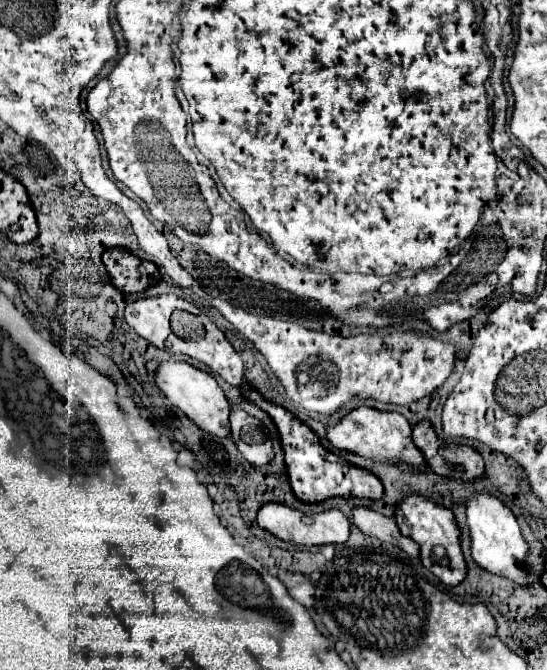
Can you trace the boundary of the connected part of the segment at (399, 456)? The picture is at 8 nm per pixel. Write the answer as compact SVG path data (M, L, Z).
M369 406L353 408L335 426L327 428L327 440L341 450L351 450L365 458L377 460L377 462L395 462L397 460L397 462L405 462L405 464L413 466L415 470L425 468L423 454L413 444L413 438L411 438L411 424L407 422L407 418L403 418L397 412L381 412L381 410L369 408Z

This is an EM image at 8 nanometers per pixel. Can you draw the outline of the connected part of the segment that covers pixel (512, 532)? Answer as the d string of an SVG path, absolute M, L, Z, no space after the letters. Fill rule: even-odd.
M487 490L477 492L467 498L465 502L465 516L467 516L467 526L469 526L469 538L471 538L471 554L473 560L483 566L485 570L507 576L509 580L517 584L525 584L525 572L523 572L523 558L527 554L527 542L521 534L521 528L517 524L515 514L493 494Z

